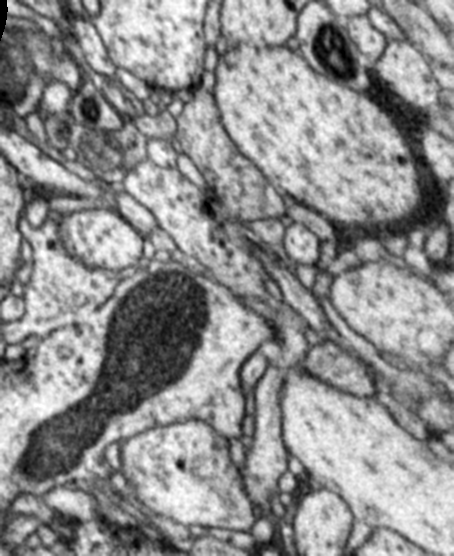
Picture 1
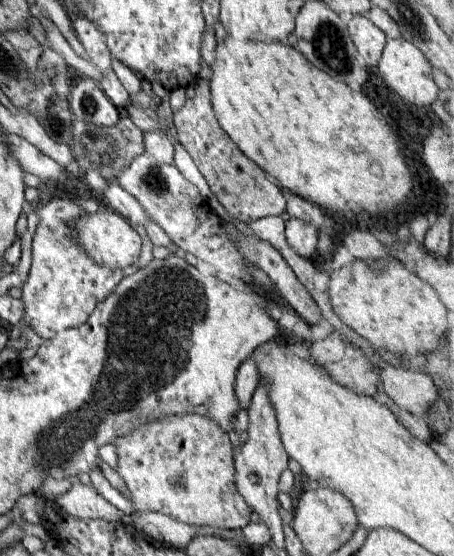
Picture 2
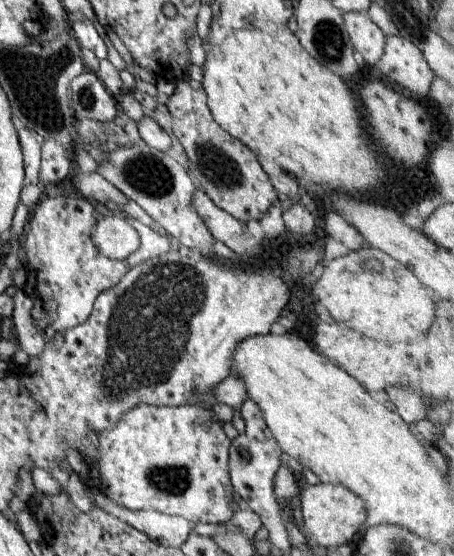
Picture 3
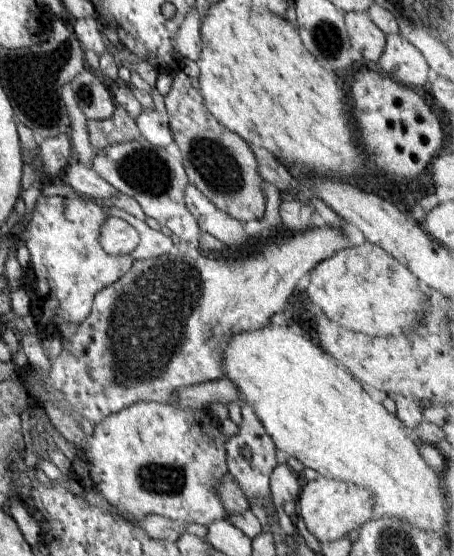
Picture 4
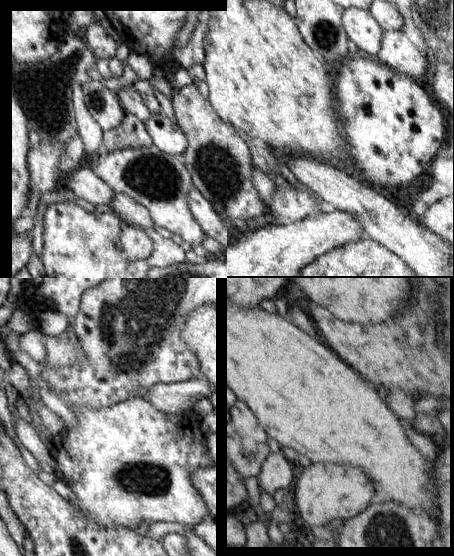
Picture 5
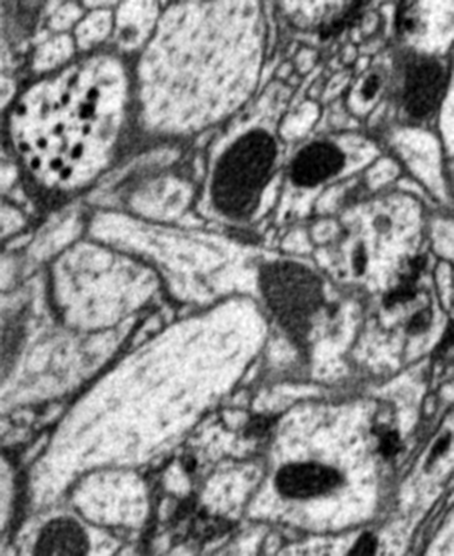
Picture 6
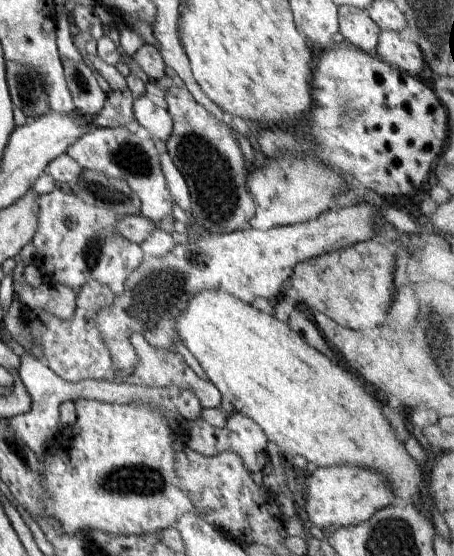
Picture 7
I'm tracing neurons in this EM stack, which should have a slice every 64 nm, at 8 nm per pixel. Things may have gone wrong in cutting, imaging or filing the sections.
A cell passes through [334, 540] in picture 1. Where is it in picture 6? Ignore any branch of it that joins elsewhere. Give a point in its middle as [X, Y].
[120, 497]

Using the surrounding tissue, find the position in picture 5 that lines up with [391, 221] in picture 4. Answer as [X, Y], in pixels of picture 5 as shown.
[390, 218]

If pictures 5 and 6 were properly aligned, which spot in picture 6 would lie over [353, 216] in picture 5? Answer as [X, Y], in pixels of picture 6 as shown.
[99, 219]

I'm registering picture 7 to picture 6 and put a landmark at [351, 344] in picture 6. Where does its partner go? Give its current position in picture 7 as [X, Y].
[102, 344]

